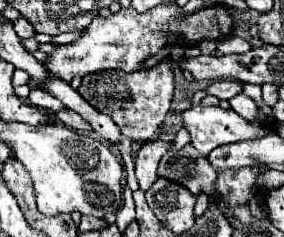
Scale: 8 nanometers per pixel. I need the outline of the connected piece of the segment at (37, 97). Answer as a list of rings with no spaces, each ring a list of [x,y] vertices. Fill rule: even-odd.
[[[32,89],[28,99],[30,99],[30,103],[32,103],[34,107],[48,109],[48,111],[54,111],[54,113],[58,113],[58,111],[66,109],[66,105],[62,105],[62,101],[54,99],[50,93],[46,93],[46,91],[42,91],[42,89]]]

